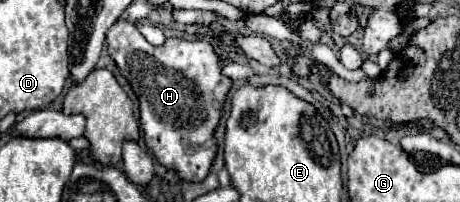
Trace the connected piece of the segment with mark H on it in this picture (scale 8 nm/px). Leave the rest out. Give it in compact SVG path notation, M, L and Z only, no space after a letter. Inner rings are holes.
M119 19L111 25L107 31L107 51L111 59L117 63L125 79L129 79L133 91L139 97L139 111L141 111L141 125L143 125L143 139L145 145L153 151L157 161L173 169L181 179L187 181L203 181L209 173L209 167L213 163L217 143L213 139L213 131L219 123L221 105L225 99L227 89L231 87L231 79L221 75L221 67L227 63L227 59L219 57L211 43L207 41L183 41L183 39L167 39L165 45L155 47L145 41L145 37L139 33L137 25Z

